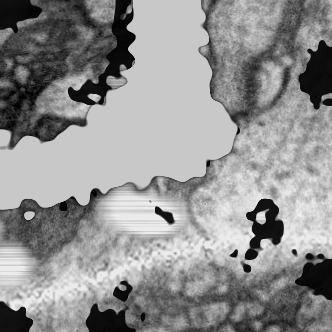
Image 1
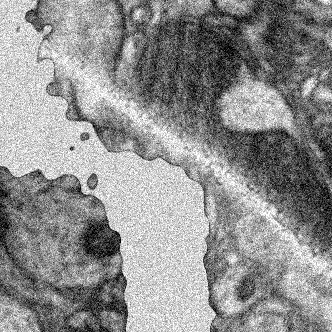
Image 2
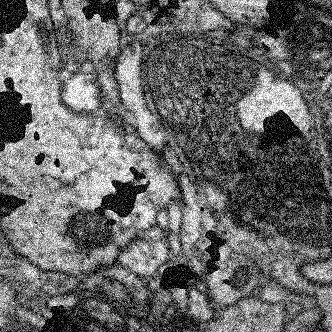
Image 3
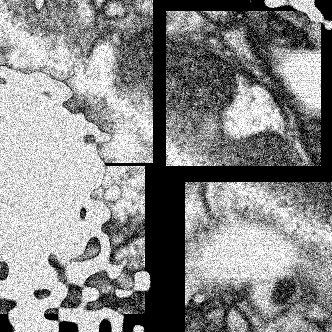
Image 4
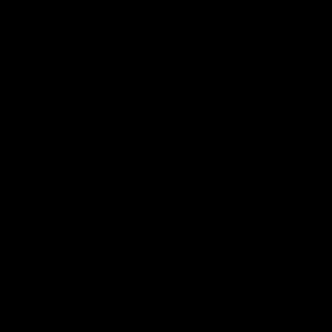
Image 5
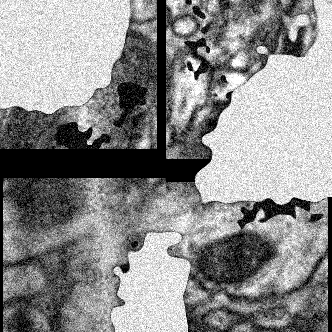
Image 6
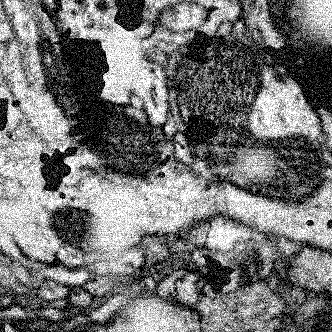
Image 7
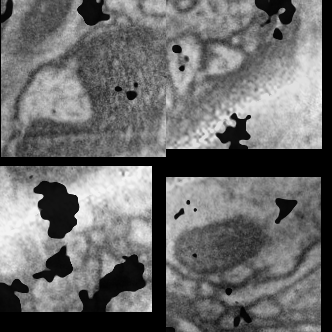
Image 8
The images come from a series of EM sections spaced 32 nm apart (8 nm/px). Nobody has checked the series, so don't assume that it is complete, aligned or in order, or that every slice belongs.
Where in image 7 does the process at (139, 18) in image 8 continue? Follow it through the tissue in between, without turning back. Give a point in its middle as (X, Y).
(99, 26)

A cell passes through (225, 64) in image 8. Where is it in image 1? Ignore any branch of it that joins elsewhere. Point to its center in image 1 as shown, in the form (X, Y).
(269, 77)

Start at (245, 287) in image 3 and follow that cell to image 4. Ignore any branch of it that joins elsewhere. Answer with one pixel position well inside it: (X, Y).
(273, 294)

